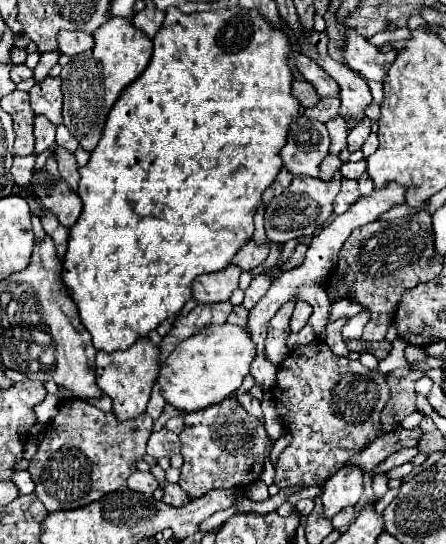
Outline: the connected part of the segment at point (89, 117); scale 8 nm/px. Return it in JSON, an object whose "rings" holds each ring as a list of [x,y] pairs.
{"rings":[[[110,18],[106,24],[102,24],[94,32],[94,42],[96,46],[92,50],[70,58],[70,62],[62,66],[60,74],[64,94],[64,126],[74,138],[78,138],[80,146],[86,152],[92,152],[98,146],[108,112],[112,110],[114,102],[124,92],[124,88],[144,72],[152,56],[150,38],[134,30],[132,22],[122,22],[120,18]]]}

